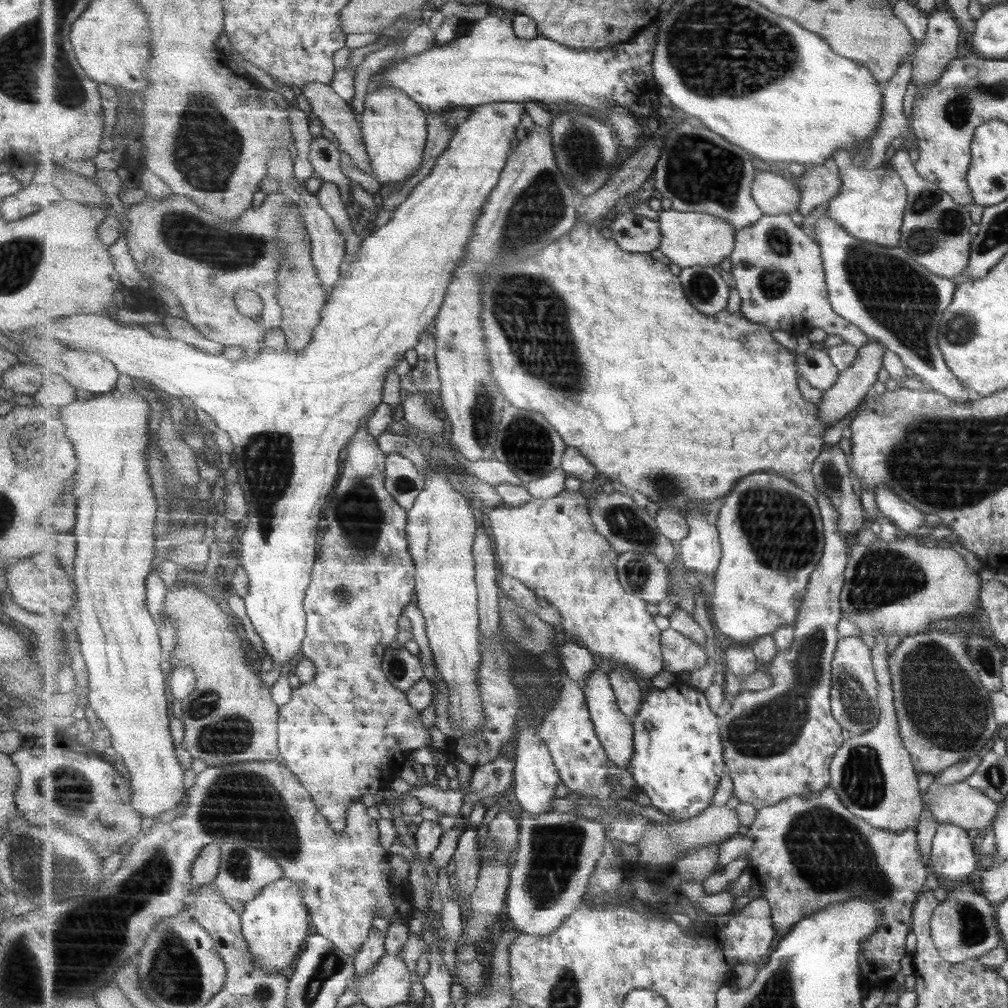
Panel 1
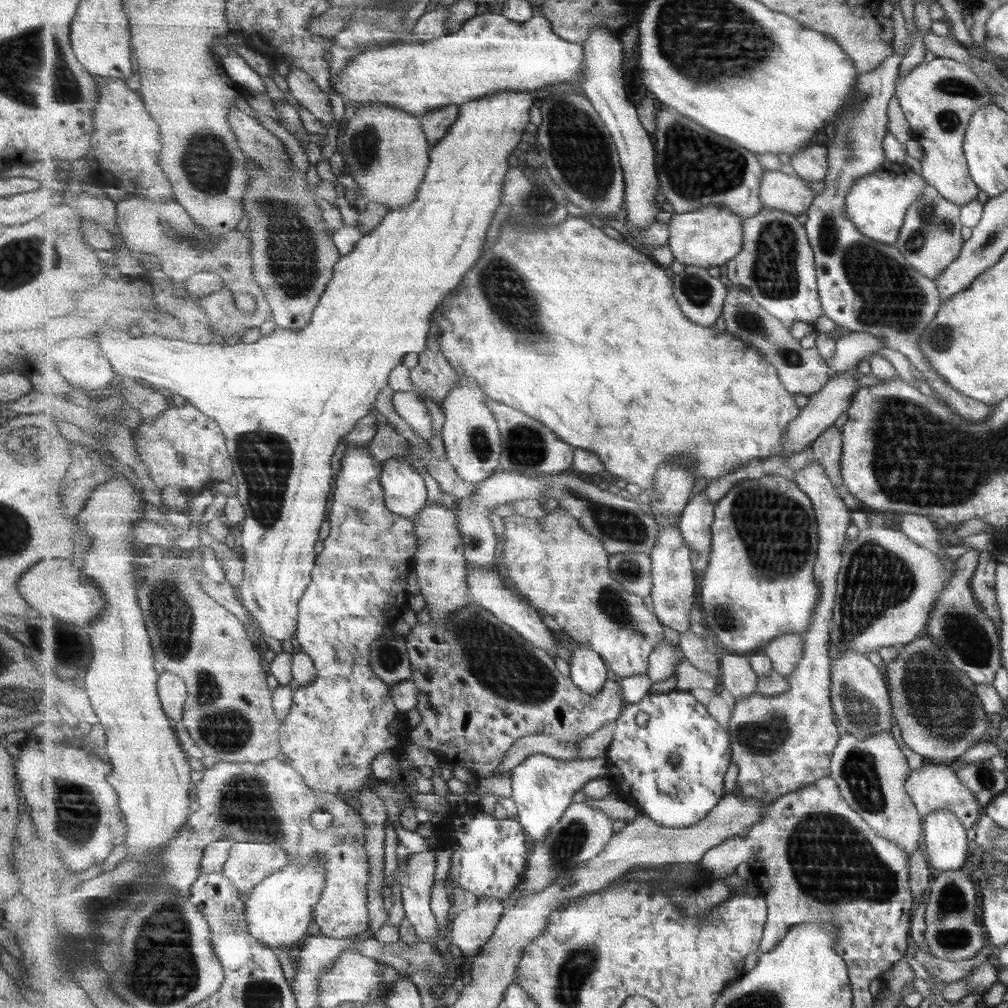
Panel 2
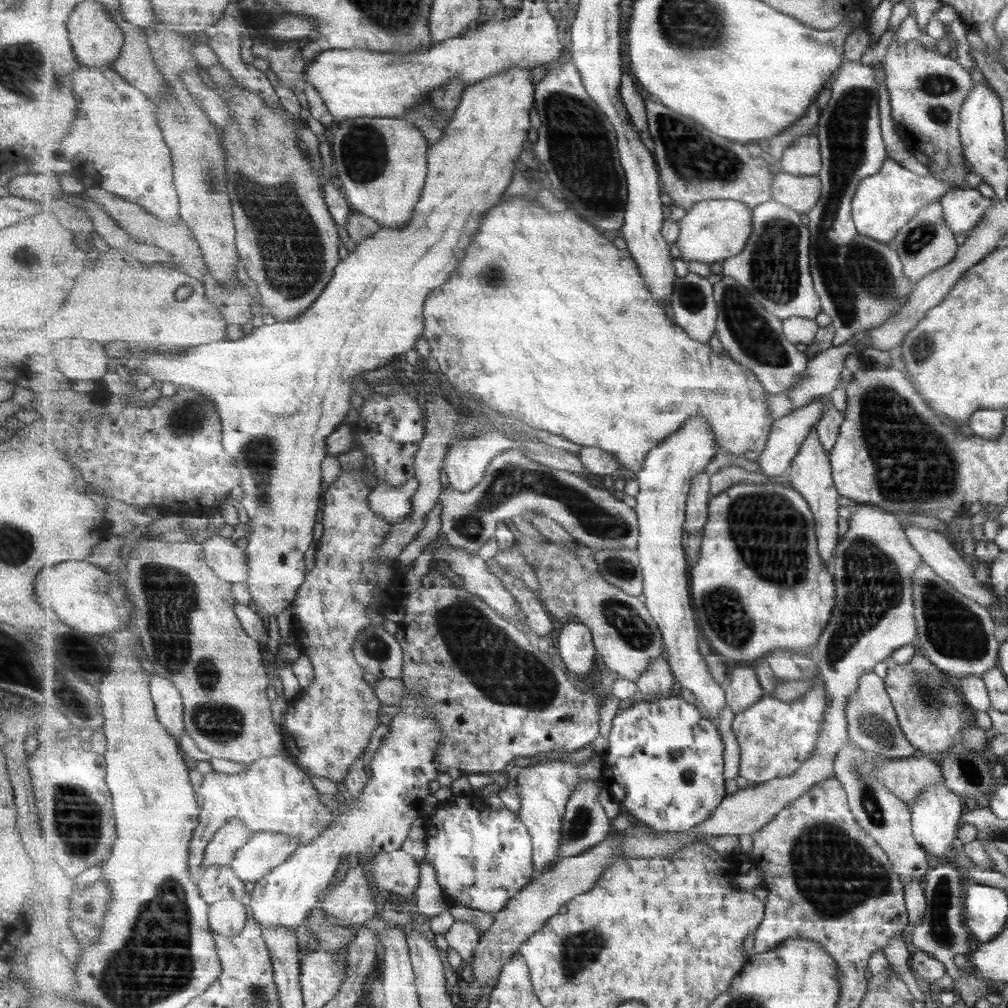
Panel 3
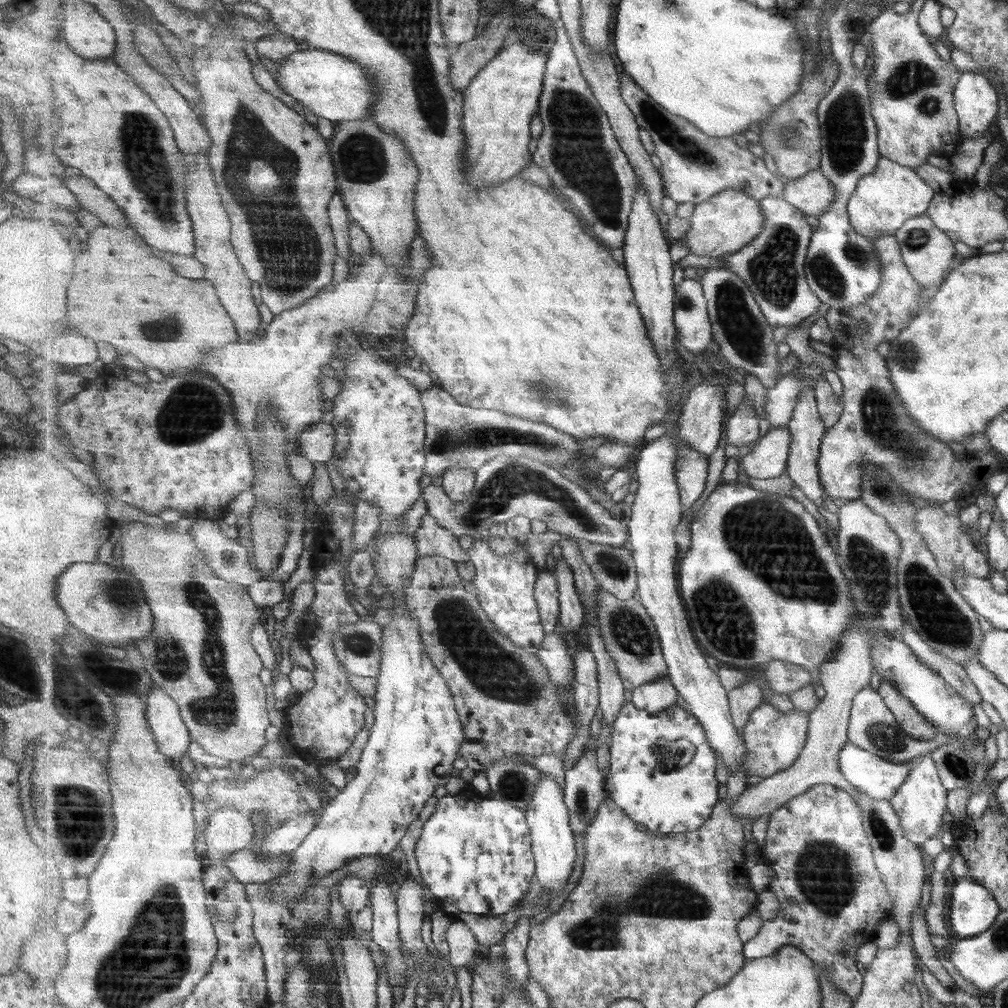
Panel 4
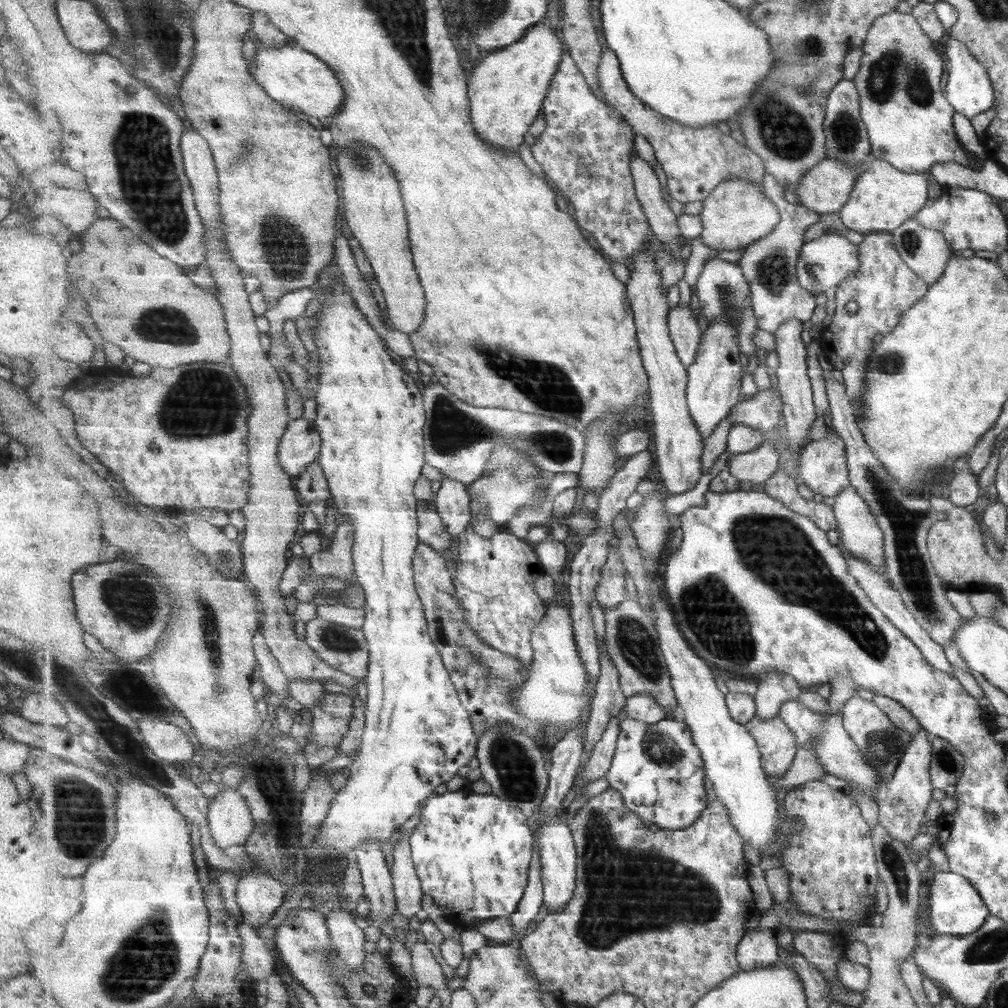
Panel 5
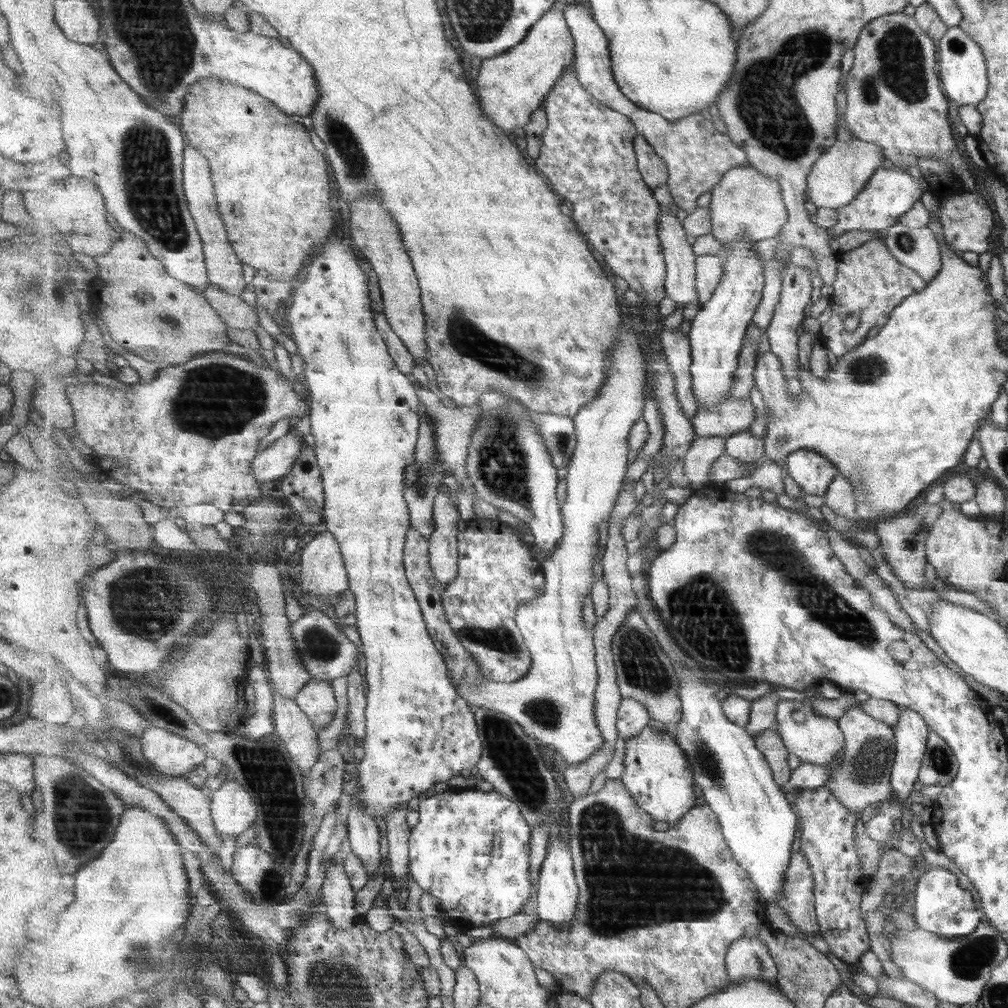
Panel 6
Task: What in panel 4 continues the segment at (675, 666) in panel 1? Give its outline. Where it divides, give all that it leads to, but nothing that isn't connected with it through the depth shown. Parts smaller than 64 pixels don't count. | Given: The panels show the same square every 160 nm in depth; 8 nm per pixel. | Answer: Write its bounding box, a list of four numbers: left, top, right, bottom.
[633,677,680,714]

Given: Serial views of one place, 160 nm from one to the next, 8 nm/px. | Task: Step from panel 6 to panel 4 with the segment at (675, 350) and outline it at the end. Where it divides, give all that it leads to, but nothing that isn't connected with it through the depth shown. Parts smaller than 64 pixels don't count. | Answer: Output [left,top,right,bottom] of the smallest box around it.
[674,279,714,355]

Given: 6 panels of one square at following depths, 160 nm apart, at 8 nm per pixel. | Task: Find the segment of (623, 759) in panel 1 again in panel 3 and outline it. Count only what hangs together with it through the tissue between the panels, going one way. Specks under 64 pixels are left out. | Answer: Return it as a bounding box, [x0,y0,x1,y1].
[557,616,598,680]

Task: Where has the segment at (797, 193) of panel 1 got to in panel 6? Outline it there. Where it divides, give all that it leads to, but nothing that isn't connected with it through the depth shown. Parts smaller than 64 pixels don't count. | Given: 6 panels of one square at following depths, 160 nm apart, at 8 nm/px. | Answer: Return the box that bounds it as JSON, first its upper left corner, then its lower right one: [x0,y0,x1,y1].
[808,138,884,209]

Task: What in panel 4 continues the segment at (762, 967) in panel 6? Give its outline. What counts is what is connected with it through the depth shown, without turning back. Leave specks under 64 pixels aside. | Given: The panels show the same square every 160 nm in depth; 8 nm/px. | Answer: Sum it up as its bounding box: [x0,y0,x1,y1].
[744,784,893,1001]

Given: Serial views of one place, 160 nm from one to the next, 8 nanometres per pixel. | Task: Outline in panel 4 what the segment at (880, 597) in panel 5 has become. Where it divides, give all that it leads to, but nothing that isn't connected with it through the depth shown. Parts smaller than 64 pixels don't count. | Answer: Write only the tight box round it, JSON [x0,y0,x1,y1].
[902,617,981,705]

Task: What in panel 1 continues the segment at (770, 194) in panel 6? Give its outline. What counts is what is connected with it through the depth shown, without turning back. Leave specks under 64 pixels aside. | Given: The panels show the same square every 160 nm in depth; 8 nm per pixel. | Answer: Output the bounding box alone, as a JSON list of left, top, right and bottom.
[659,208,736,269]

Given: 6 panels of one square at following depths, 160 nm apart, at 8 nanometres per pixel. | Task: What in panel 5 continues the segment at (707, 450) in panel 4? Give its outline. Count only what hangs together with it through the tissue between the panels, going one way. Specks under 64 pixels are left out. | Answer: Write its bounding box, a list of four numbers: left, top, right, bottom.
[688,310,745,440]

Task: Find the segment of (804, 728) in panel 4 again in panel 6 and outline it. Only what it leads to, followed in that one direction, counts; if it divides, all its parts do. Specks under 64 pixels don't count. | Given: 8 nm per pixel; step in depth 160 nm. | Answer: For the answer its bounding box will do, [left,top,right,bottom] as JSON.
[756,728,792,788]

